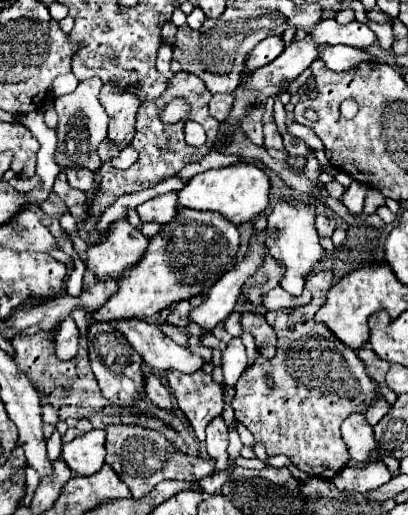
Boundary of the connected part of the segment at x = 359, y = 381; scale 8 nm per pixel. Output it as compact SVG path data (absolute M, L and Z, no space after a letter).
M333 268L311 274L305 278L305 288L311 292L313 300L305 306L305 312L301 310L273 310L267 312L267 322L277 332L277 350L281 354L281 362L275 362L261 352L257 352L255 362L241 374L241 378L235 384L235 396L233 396L233 410L235 418L247 426L247 430L253 434L257 444L263 444L269 456L275 454L287 454L293 464L317 478L333 478L343 466L349 462L347 444L341 438L341 424L351 412L365 412L367 406L373 402L375 394L375 382L367 376L363 360L357 356L355 350L347 348L325 324L315 320L317 308L325 300L327 288L333 284Z

